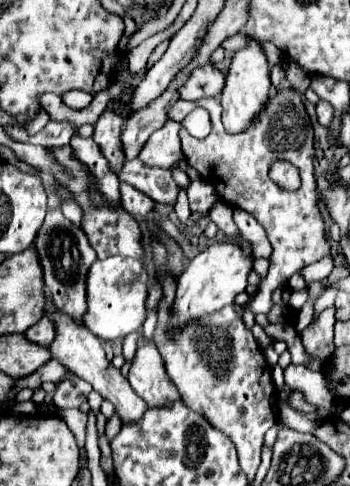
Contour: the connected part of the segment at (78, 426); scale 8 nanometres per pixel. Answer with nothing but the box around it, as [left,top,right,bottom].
[60,408,88,467]

